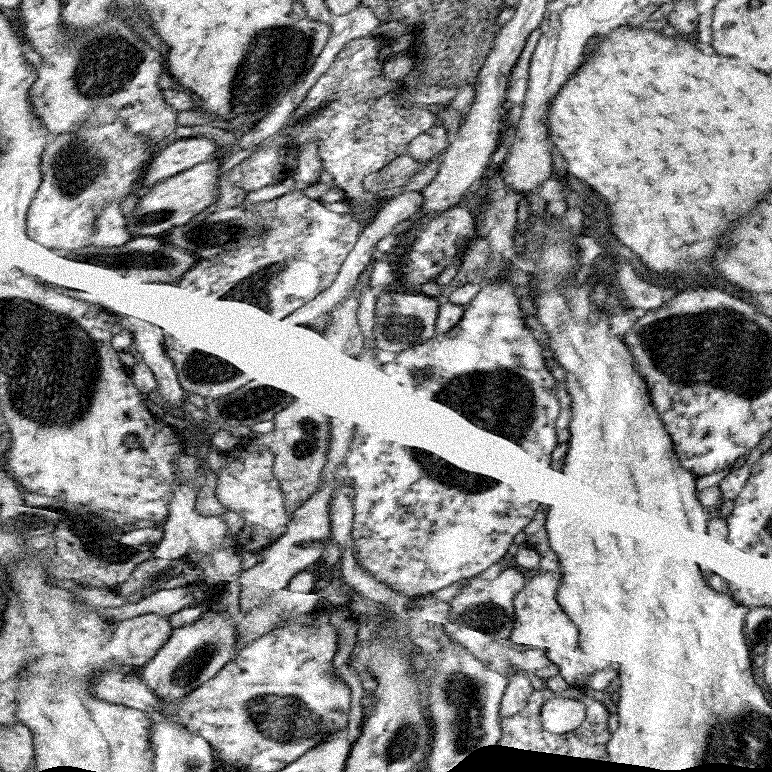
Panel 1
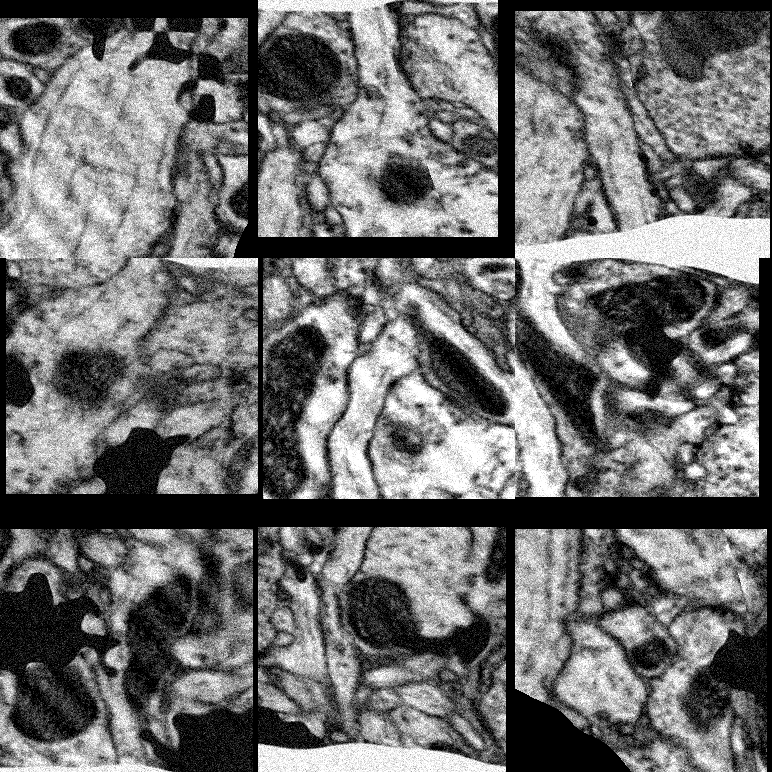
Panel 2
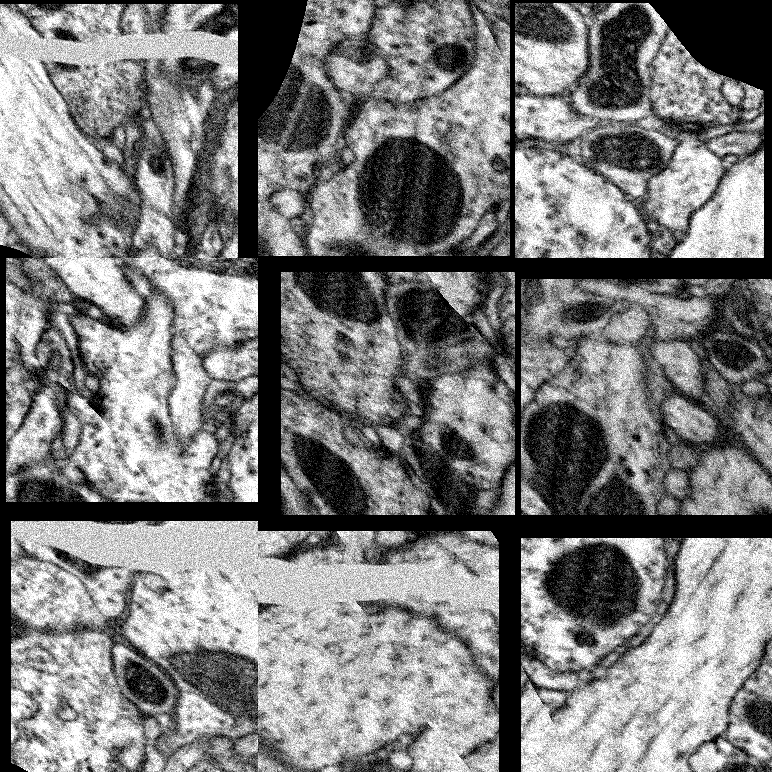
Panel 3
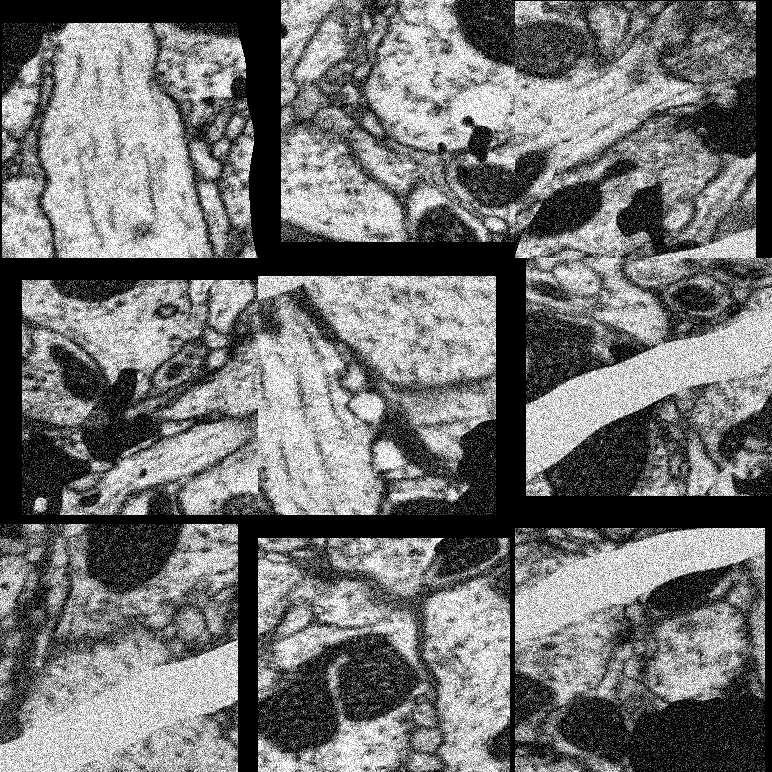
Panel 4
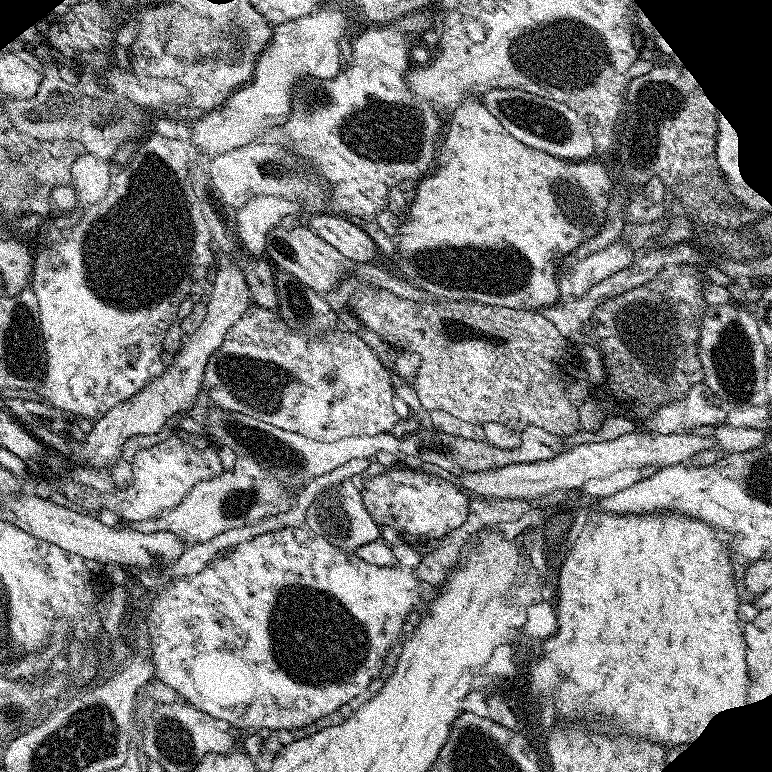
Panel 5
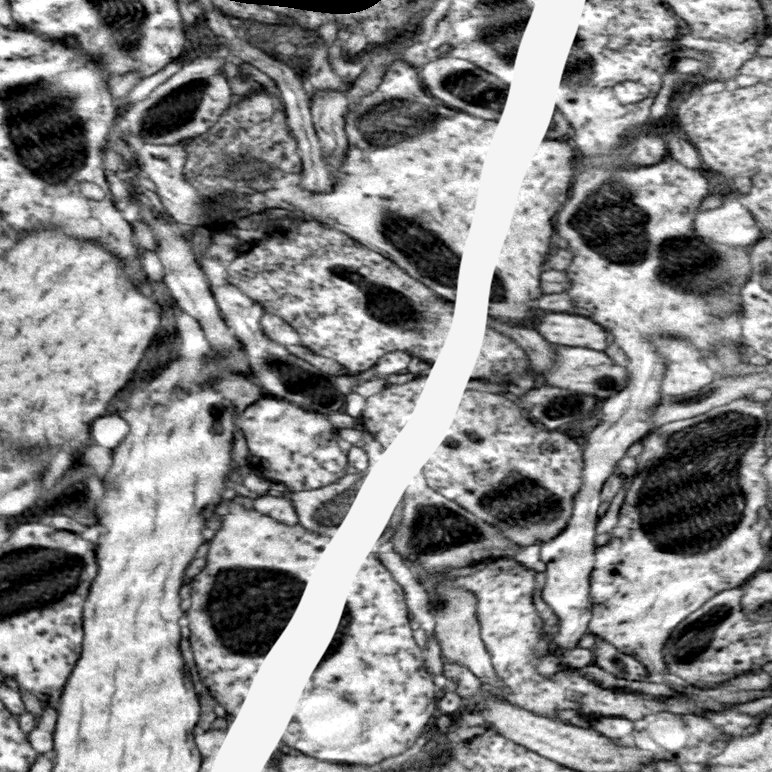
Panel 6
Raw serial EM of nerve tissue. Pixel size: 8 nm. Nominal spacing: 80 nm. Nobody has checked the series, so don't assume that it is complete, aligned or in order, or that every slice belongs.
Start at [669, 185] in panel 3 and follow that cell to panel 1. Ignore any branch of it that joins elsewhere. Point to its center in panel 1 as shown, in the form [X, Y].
[545, 633]

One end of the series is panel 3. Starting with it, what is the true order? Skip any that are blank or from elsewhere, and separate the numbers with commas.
3, 4, 6, 5, 1, 2

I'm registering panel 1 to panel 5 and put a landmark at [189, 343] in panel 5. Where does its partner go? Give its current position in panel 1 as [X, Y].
[153, 389]

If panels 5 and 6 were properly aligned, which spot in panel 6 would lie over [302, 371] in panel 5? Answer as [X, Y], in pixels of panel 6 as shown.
[496, 453]

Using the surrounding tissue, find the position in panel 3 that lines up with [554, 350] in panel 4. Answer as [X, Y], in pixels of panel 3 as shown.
[366, 241]

